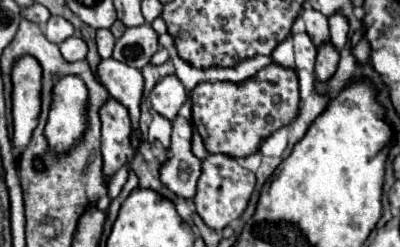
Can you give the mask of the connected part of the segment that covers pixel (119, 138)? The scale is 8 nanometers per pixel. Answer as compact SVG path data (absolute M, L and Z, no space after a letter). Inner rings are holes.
M114 99L100 109L102 119L102 159L104 159L104 177L106 181L114 177L114 173L124 167L134 157L134 147L130 143L132 123L128 117L128 109Z

